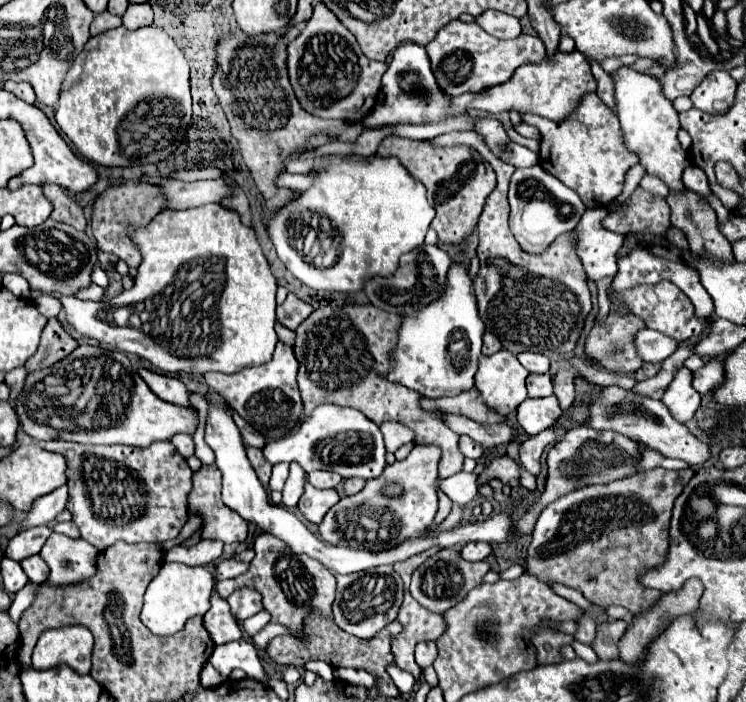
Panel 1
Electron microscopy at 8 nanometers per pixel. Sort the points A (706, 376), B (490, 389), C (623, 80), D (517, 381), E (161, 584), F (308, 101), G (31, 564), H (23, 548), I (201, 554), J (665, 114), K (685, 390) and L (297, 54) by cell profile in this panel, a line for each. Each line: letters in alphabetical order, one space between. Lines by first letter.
A
B D
C J
E
F L
G
H
I
K

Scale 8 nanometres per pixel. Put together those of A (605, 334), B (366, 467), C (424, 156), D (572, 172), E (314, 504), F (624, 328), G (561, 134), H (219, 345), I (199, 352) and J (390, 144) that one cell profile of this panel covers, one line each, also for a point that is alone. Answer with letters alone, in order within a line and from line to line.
A F
B
C J
D G
E
H I

